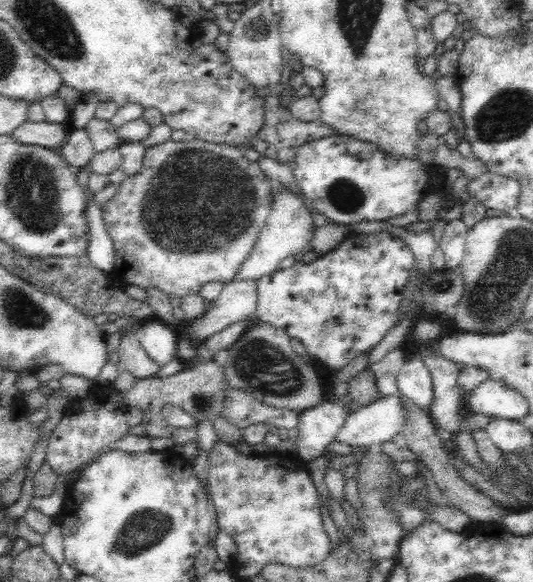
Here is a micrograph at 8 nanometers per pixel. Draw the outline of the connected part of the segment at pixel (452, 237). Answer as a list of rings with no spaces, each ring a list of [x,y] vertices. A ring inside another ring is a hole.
[[[451,220],[447,223],[439,242],[439,247],[444,254],[445,269],[457,270],[461,264],[469,230],[462,220]]]

